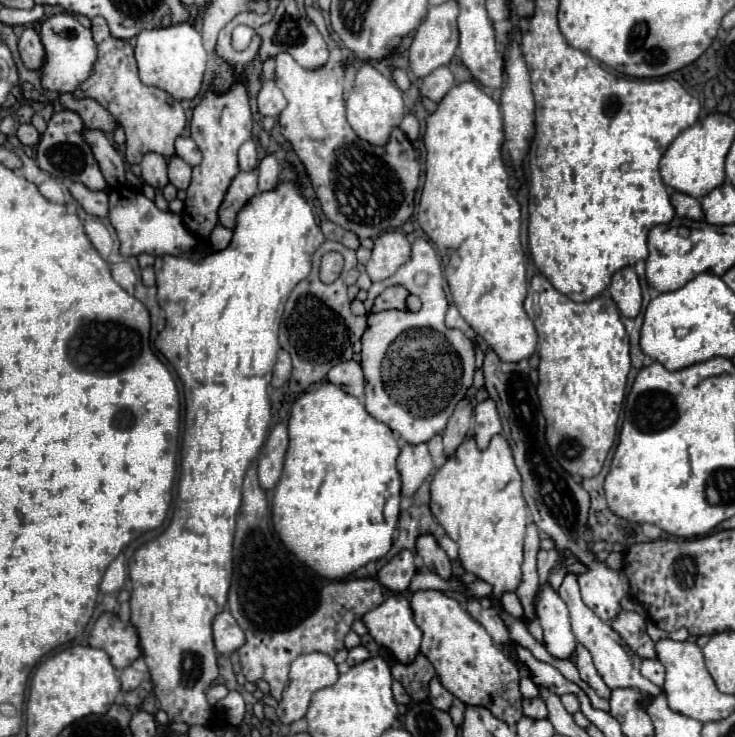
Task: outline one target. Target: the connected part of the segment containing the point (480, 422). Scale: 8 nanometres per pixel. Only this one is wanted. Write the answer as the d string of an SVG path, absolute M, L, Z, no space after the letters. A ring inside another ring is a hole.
M486 398L484 402L480 402L474 410L476 414L476 426L474 426L474 438L478 442L478 448L484 450L490 442L490 438L494 434L502 432L502 424L500 424L500 416L496 412L496 402L492 398Z

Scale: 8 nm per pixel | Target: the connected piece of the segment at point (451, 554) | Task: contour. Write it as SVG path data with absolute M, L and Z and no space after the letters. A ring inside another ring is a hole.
M444 536L444 538L440 538L440 540L438 540L438 544L440 544L440 548L448 554L448 558L450 558L450 560L456 560L456 558L458 558L458 546L456 546L456 542L454 542L452 538Z

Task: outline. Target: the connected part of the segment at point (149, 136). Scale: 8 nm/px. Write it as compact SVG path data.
M96 16L92 18L92 34L98 50L98 60L94 64L92 76L84 80L74 90L76 98L90 96L98 100L110 114L116 116L120 126L126 132L126 160L130 164L136 164L146 156L148 152L156 152L160 156L172 158L176 154L174 142L178 136L182 136L186 128L186 114L178 100L174 100L170 94L166 94L160 88L144 86L138 78L138 68L134 60L134 50L128 42L116 40L110 36L108 24L104 18Z

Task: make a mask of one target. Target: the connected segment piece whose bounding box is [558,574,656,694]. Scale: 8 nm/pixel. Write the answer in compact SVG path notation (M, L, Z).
M566 574L566 578L564 578L558 594L560 594L562 600L568 604L570 618L572 618L572 632L574 632L576 640L590 650L590 654L592 654L592 658L594 658L594 666L596 666L596 670L600 672L600 676L602 676L602 680L606 682L606 686L608 686L610 690L616 690L616 688L638 688L638 690L642 690L642 692L654 694L654 692L656 692L656 686L654 686L648 678L644 678L644 676L640 674L640 662L642 662L642 660L622 642L622 638L620 638L606 622L602 622L602 620L582 602L580 590L578 590L578 584L576 584L576 574Z

